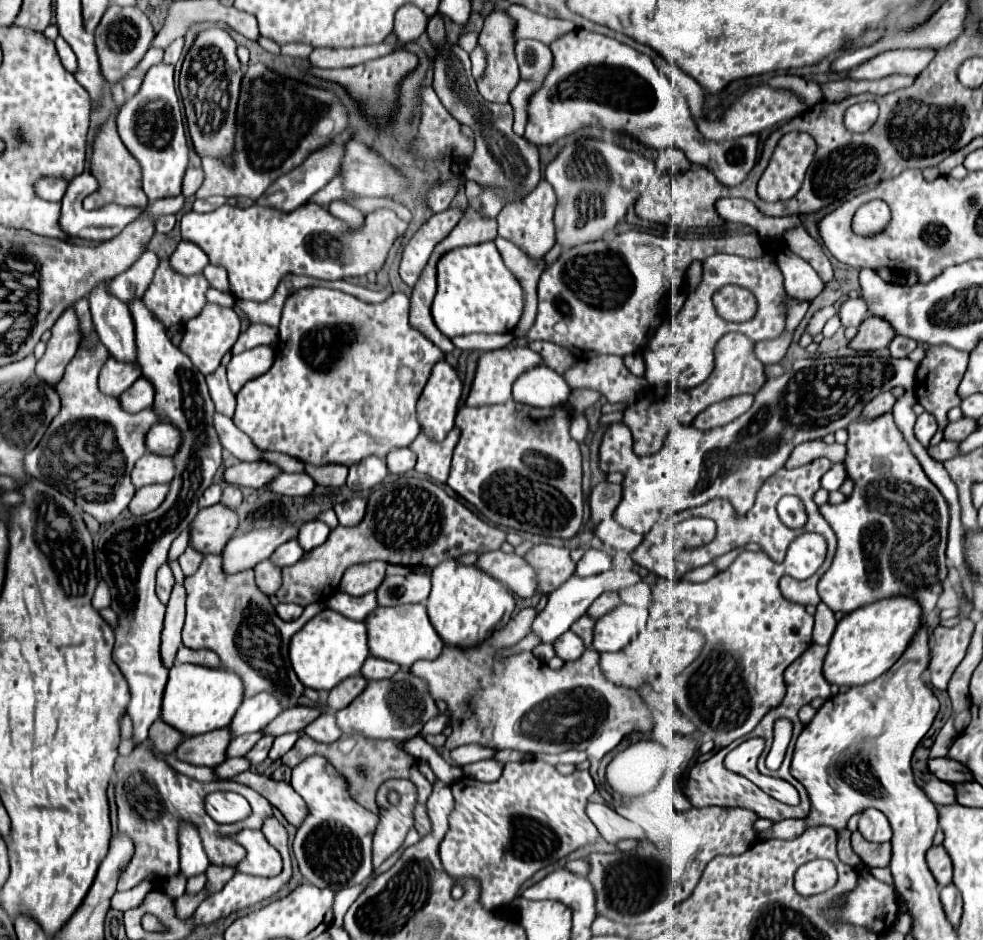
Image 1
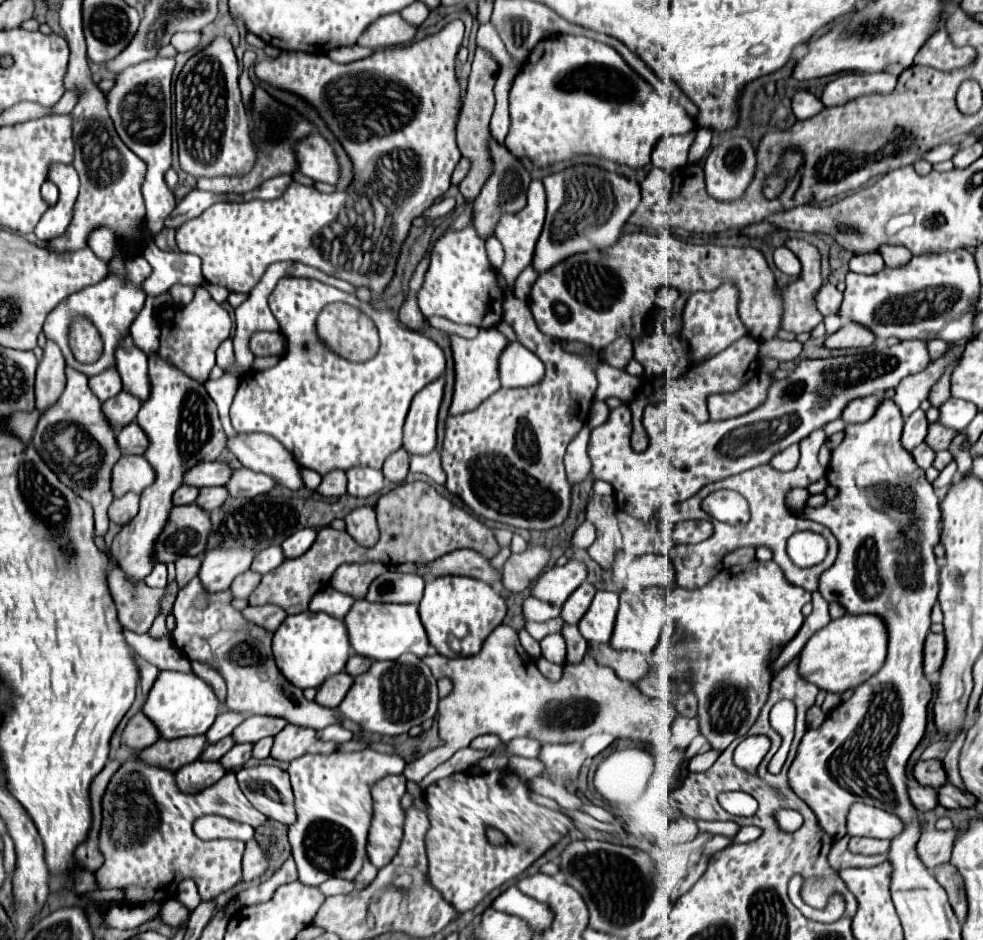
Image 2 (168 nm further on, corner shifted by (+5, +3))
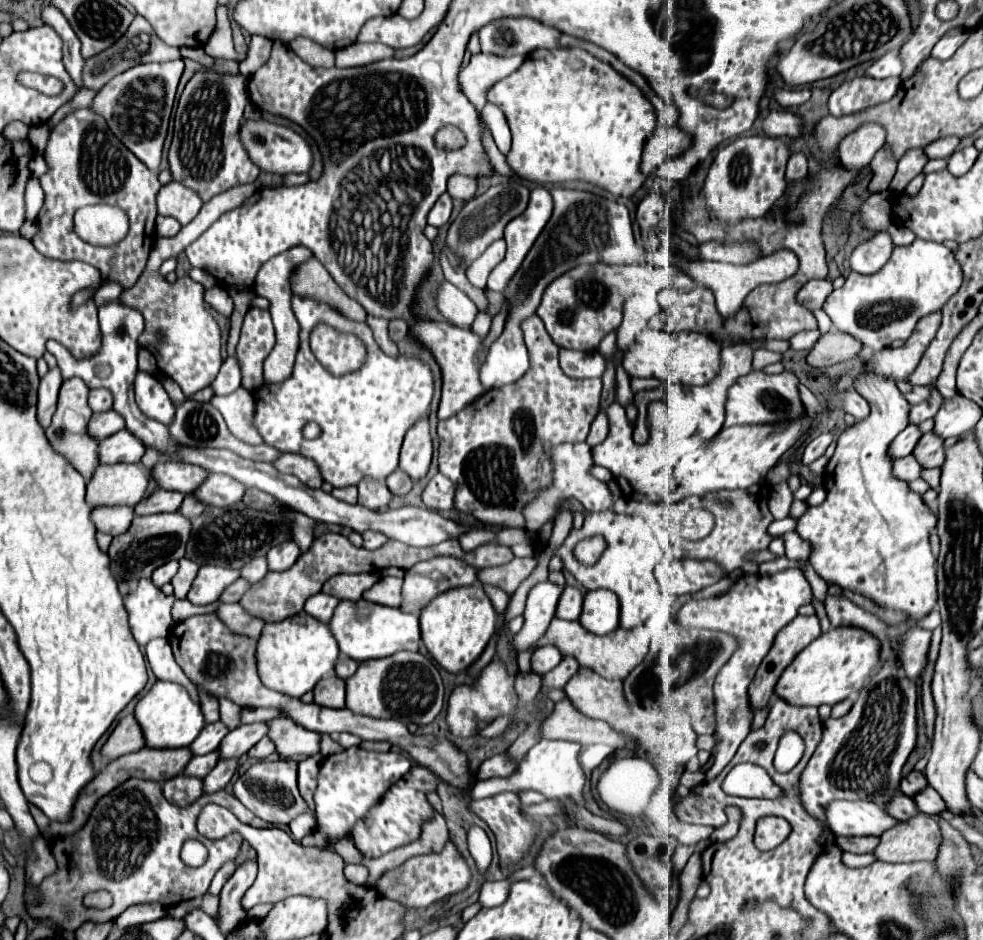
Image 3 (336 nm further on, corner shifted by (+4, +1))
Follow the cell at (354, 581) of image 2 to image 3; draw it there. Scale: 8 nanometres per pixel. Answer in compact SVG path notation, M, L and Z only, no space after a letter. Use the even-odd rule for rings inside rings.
M338 574L332 576L322 590L330 596L338 596L340 600L356 602L362 598L364 590L376 584L376 580L378 580L376 574Z

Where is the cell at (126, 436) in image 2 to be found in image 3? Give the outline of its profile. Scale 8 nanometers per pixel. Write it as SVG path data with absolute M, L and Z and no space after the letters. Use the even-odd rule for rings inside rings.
M128 430L116 432L114 436L108 436L98 442L100 446L100 464L118 464L118 462L140 462L140 456L144 454L144 444L132 436Z

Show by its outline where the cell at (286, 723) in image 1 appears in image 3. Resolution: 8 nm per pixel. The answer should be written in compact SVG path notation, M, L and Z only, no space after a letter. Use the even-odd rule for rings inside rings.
M264 722L258 724L242 724L236 730L226 734L226 740L222 740L218 752L220 758L240 758L244 756L262 736L266 736L268 726Z

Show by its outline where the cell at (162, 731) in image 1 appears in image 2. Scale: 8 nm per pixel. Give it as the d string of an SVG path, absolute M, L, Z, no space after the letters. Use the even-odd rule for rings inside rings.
M137 712L129 720L127 728L123 730L123 742L131 748L137 748L137 750L153 746L153 742L157 742L159 738L161 736L159 736L157 726L143 712Z

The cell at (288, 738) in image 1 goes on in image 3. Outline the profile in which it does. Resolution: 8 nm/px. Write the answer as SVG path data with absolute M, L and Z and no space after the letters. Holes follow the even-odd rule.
M264 736L256 746L250 748L248 756L252 756L252 758L266 758L266 756L270 756L272 752L274 752L274 744L272 744L272 740L270 740L268 736Z

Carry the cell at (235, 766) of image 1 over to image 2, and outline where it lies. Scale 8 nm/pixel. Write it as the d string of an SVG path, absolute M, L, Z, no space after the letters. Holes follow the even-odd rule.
M195 760L181 770L177 770L177 784L183 792L195 792L205 786L215 784L221 780L225 774L225 768L221 762L205 762L205 760Z

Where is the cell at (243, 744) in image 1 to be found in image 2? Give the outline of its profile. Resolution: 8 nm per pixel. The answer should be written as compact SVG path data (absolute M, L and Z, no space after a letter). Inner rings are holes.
M229 736L229 738L223 738L223 740L219 740L217 744L209 744L207 748L205 748L205 752L203 752L203 760L221 760L231 748L233 748L233 744L235 744L235 740Z

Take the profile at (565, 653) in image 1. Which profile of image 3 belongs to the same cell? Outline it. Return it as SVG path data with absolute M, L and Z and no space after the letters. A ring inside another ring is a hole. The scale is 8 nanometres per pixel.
M542 646L542 648L536 648L532 652L532 672L538 674L538 676L544 676L546 672L550 672L554 666L558 666L562 660L558 648L554 646Z

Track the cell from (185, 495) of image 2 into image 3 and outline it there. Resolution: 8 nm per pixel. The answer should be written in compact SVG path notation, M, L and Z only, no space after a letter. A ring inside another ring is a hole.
M158 488L158 492L152 492L150 496L142 498L134 506L134 514L148 516L148 514L158 514L158 512L176 512L182 500L184 500L182 492L168 492L168 490Z

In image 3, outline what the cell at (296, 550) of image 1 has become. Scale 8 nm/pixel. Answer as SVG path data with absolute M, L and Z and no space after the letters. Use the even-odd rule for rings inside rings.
M252 558L242 570L240 570L240 578L244 578L246 582L254 584L258 580L262 580L266 576L268 568L266 568L266 558Z

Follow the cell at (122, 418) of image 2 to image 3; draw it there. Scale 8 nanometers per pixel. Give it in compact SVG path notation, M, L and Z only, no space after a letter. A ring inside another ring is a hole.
M114 410L92 414L92 418L90 418L90 436L94 436L96 440L108 438L108 436L116 434L122 428L124 428L124 420Z

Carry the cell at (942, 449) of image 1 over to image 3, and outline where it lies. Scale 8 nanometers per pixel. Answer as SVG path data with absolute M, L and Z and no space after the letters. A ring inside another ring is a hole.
M906 456L906 458L900 458L900 460L894 460L892 464L892 470L894 470L894 478L898 480L916 480L920 476L920 464L914 460L914 456Z

